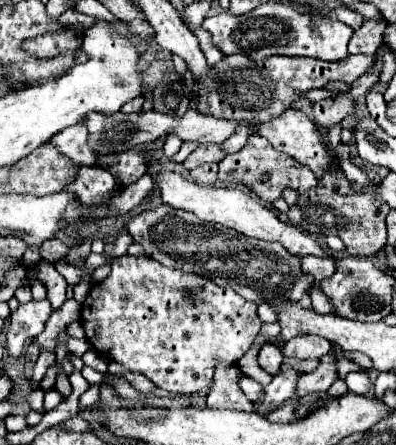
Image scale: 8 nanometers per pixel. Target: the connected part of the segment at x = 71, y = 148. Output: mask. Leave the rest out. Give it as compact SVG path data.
M84 123L68 127L66 131L60 131L48 143L52 143L64 157L68 157L78 167L96 163L96 153L86 143L86 125Z

